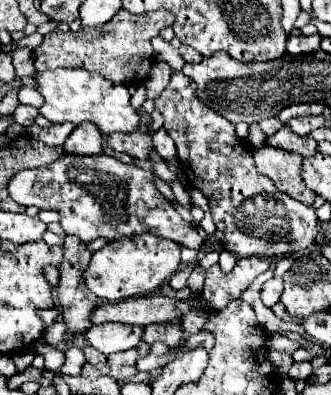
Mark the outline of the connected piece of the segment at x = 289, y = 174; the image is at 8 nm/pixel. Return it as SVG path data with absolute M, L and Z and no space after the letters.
M270 145L256 149L254 151L254 161L256 167L262 175L270 177L274 185L288 193L292 199L304 203L304 205L314 205L314 191L306 187L300 167L302 167L302 157L296 153L288 153L282 149L272 149Z

